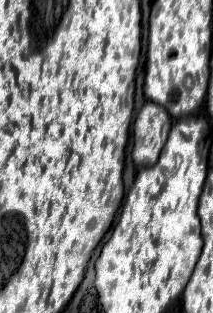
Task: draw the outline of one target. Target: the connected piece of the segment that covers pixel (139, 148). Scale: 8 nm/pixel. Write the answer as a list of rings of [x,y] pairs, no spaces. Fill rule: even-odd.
[[[150,101],[144,103],[132,127],[132,135],[134,135],[132,159],[138,167],[154,165],[154,161],[158,161],[158,155],[166,143],[170,125],[172,125],[172,119],[166,113],[166,109]]]

